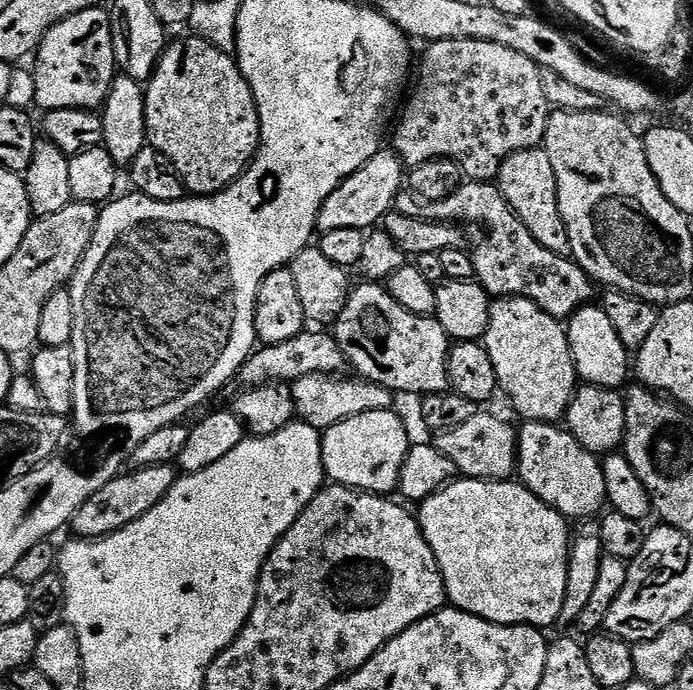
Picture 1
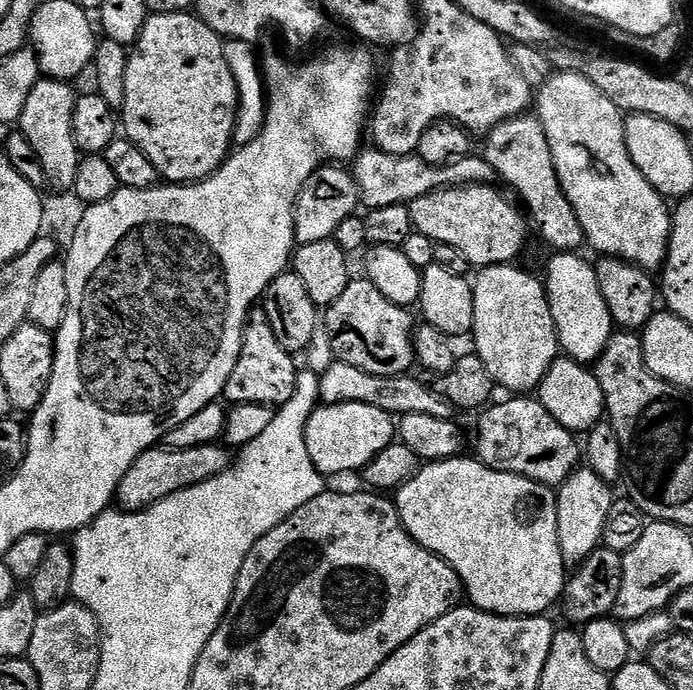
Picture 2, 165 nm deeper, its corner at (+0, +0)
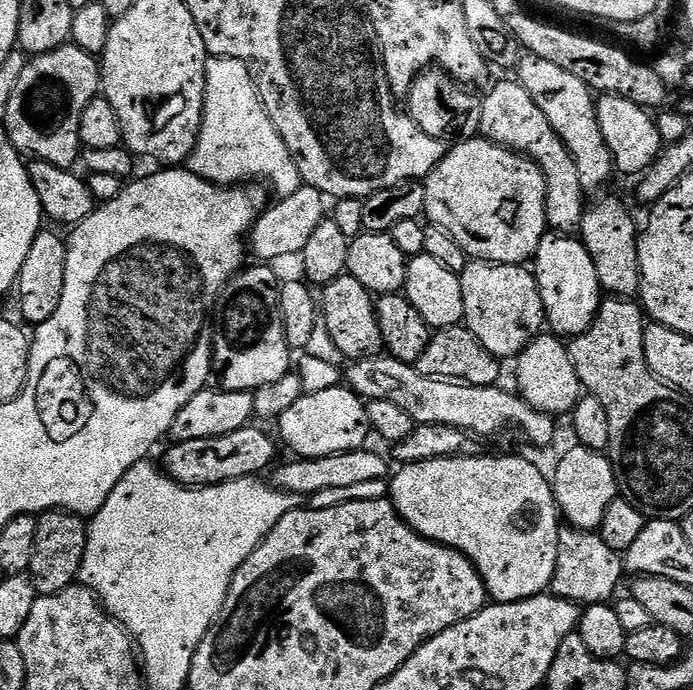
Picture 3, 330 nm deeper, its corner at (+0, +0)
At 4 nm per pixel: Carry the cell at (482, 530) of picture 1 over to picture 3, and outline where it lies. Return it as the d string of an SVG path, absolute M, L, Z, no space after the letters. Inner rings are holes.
M454 456L442 457L437 460L418 461L416 464L405 464L400 468L401 472L396 477L393 475L390 480L390 499L398 510L402 519L411 526L419 536L425 536L435 544L444 544L447 548L456 548L472 563L478 570L482 582L488 588L489 597L495 603L509 604L510 602L522 602L526 598L545 595L552 587L554 578L554 566L558 566L558 538L562 527L562 517L559 508L556 507L556 499L552 493L552 485L547 475L540 473L536 464L523 460L520 456Z

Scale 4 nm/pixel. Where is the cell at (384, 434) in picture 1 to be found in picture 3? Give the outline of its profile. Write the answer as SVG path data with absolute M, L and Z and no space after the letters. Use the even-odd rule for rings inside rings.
M347 386L305 392L294 406L290 406L290 410L286 410L286 414L280 416L278 427L279 439L282 444L284 439L285 446L292 451L291 455L306 460L353 452L365 447L369 443L368 436L373 435L367 403Z

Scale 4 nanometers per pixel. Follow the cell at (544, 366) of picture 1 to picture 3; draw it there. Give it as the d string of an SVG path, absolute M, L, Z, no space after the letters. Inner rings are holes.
M469 262L466 270L459 273L462 286L462 306L464 307L463 323L501 362L511 361L520 355L525 346L545 331L544 307L536 277L527 267L519 264L490 264L487 262Z

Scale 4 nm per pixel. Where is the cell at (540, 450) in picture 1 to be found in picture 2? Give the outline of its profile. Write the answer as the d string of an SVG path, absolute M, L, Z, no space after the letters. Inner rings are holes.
M524 394L504 399L508 400L501 404L493 403L479 413L475 459L488 468L518 474L539 484L564 484L582 460L582 448L577 437L567 432L550 414L550 410L540 404L539 399Z

